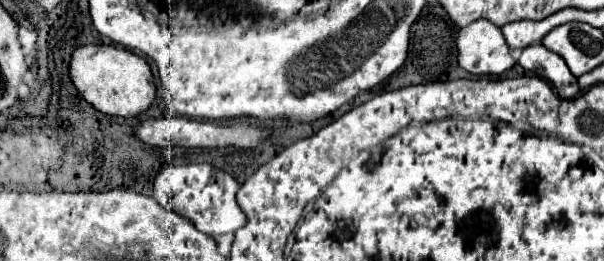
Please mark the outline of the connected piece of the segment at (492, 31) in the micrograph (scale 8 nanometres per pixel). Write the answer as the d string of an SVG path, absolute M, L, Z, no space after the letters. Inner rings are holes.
M486 19L460 29L456 47L460 67L472 75L502 75L516 63L500 29Z

